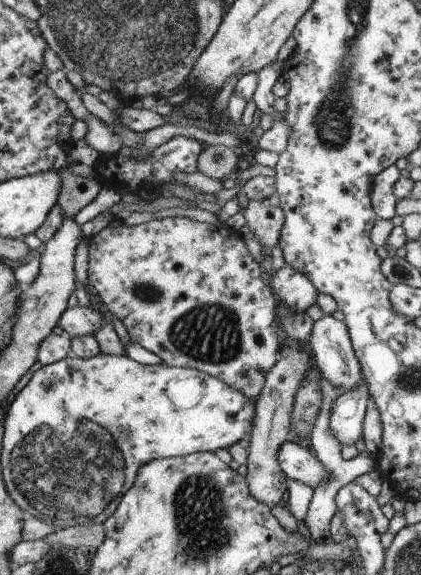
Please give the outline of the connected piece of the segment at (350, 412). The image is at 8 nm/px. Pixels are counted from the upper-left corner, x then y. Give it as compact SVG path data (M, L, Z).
M361 376L360 381L352 389L341 393L335 402L332 402L329 428L340 448L345 444L354 445L359 438L369 398L366 382Z

